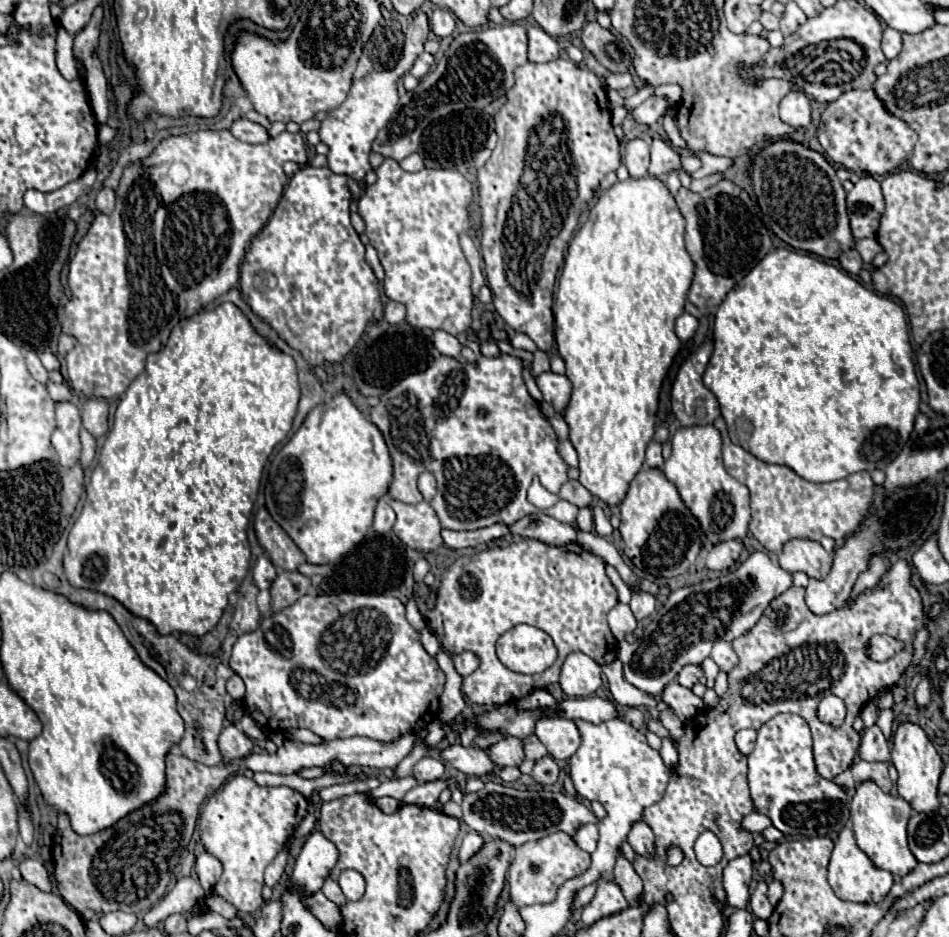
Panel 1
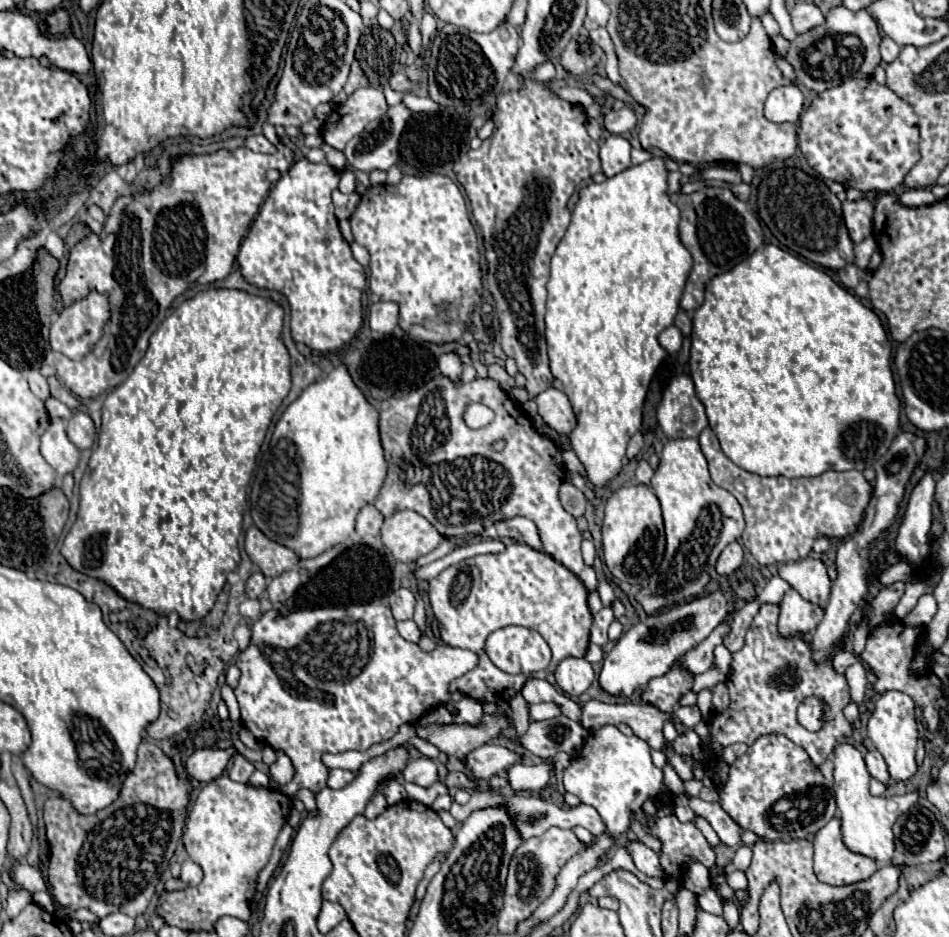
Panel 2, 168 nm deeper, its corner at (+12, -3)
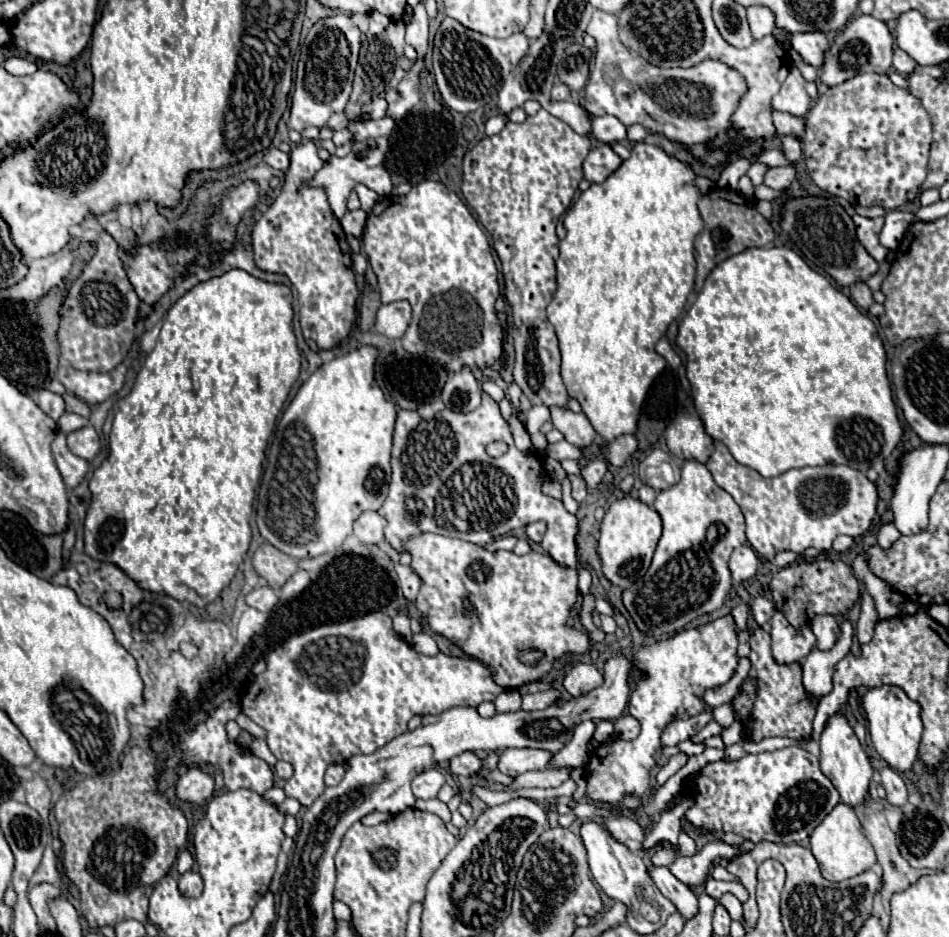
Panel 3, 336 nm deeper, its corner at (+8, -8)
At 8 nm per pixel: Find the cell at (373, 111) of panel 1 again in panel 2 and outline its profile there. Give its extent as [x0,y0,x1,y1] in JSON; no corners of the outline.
[324,87,388,149]

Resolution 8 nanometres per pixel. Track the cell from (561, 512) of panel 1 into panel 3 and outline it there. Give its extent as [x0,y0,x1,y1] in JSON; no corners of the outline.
[378,394,592,592]

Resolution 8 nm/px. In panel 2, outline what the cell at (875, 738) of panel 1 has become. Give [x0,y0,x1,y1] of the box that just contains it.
[864,751,890,787]

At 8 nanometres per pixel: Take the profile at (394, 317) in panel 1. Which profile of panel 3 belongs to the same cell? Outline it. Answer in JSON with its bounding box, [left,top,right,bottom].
[376,300,410,338]

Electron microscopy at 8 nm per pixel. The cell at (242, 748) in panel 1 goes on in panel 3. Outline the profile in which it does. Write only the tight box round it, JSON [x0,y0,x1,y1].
[176,766,214,806]

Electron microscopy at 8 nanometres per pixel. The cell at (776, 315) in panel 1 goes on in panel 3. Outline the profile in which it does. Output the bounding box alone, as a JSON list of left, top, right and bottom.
[676,246,902,478]

